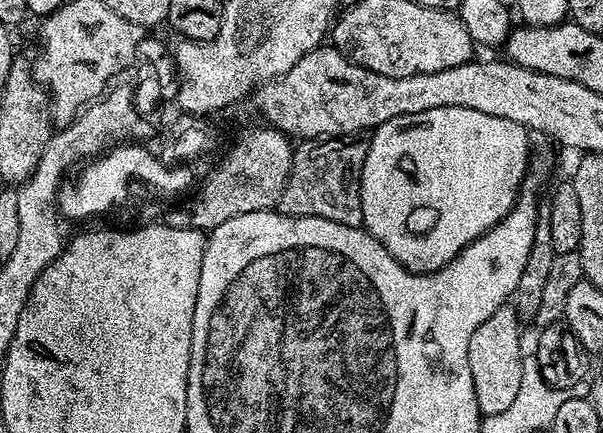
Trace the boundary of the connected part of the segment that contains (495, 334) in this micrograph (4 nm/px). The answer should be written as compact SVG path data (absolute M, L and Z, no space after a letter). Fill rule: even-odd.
M505 304L490 316L490 320L482 320L478 328L474 328L474 336L470 336L470 376L474 384L474 396L478 400L481 415L487 416L510 408L510 403L518 396L518 388L522 388L522 364L526 351L520 347L520 330L522 324L511 304Z

